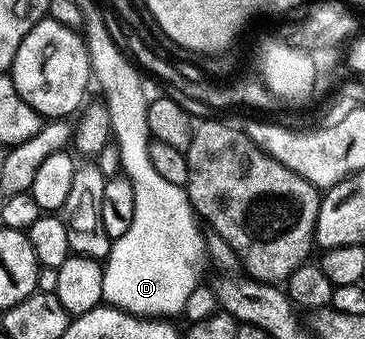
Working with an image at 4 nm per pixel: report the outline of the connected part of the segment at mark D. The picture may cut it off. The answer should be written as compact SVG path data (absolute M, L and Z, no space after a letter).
M89 17L86 22L86 41L88 55L92 61L92 73L95 85L104 89L108 101L106 107L110 116L111 137L120 153L120 169L126 175L134 188L134 220L130 220L130 229L126 236L118 236L112 244L106 262L116 266L116 298L115 305L132 314L141 316L176 316L180 309L187 307L192 300L192 294L205 281L204 269L209 269L210 257L208 241L200 231L201 219L192 202L188 198L185 187L172 184L154 168L150 149L148 132L148 103L149 95L144 95L144 86L140 83L140 74L132 67L132 62L116 47L108 26L100 18Z

